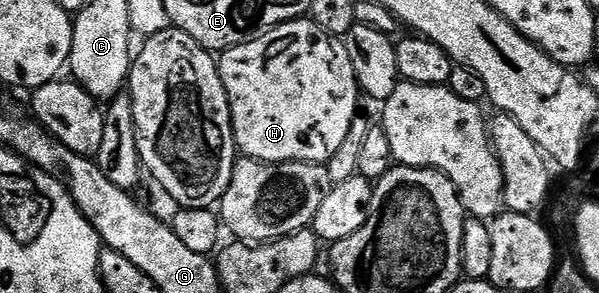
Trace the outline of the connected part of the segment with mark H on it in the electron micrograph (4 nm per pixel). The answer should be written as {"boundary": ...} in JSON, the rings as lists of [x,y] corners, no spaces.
{"boundary":[[[309,17],[281,23],[261,32],[256,39],[228,47],[220,52],[217,68],[229,98],[237,149],[247,159],[264,163],[328,164],[339,145],[343,145],[347,133],[351,133],[351,125],[359,114],[359,88],[344,38],[328,35]]]}

